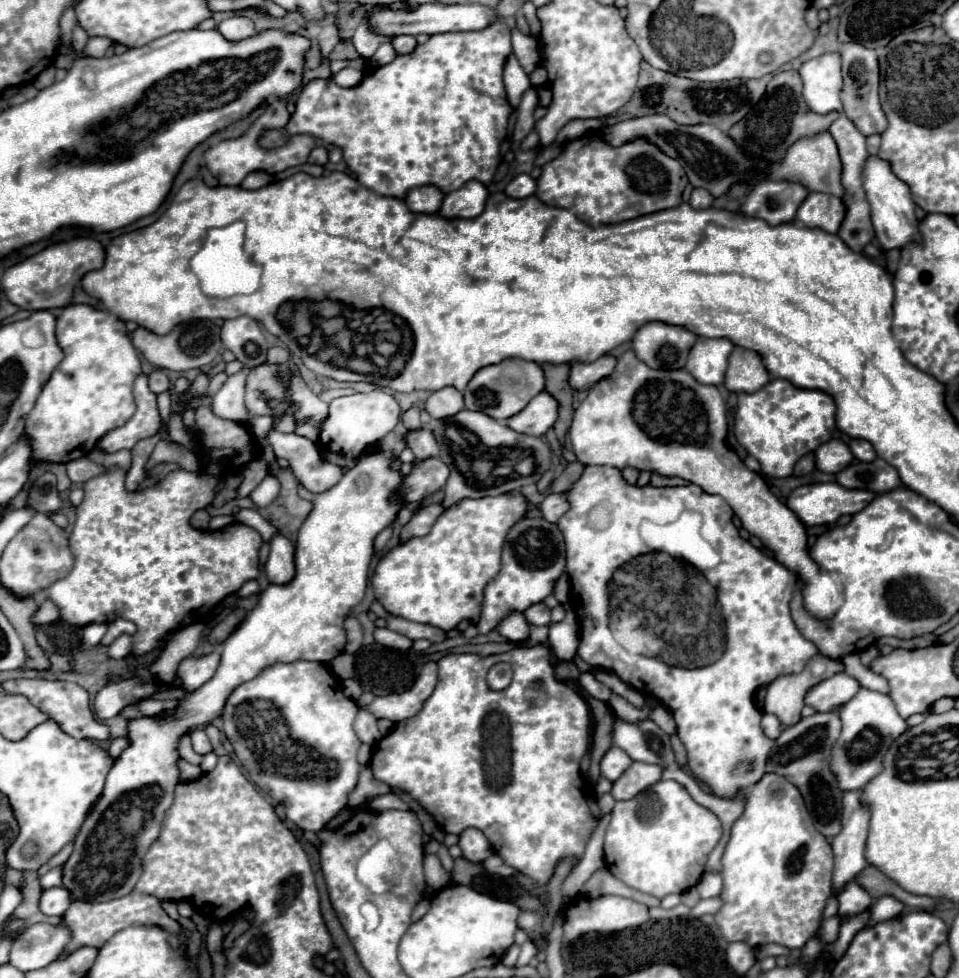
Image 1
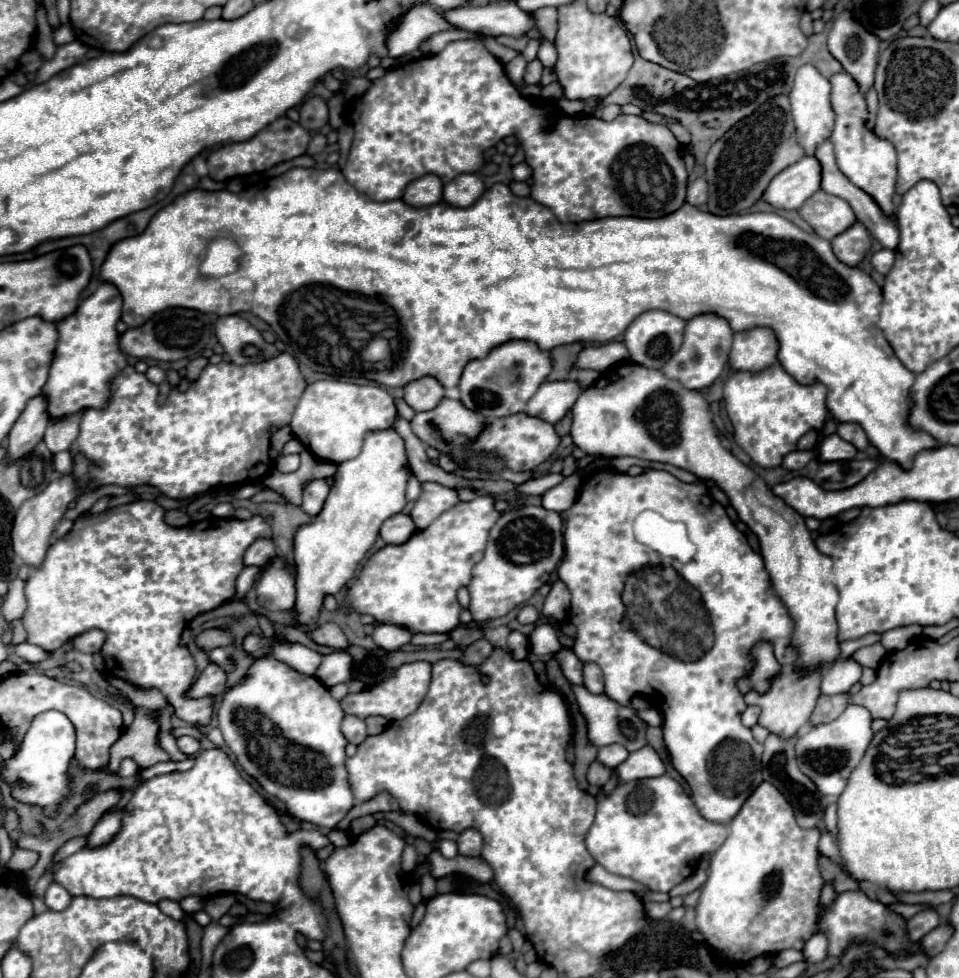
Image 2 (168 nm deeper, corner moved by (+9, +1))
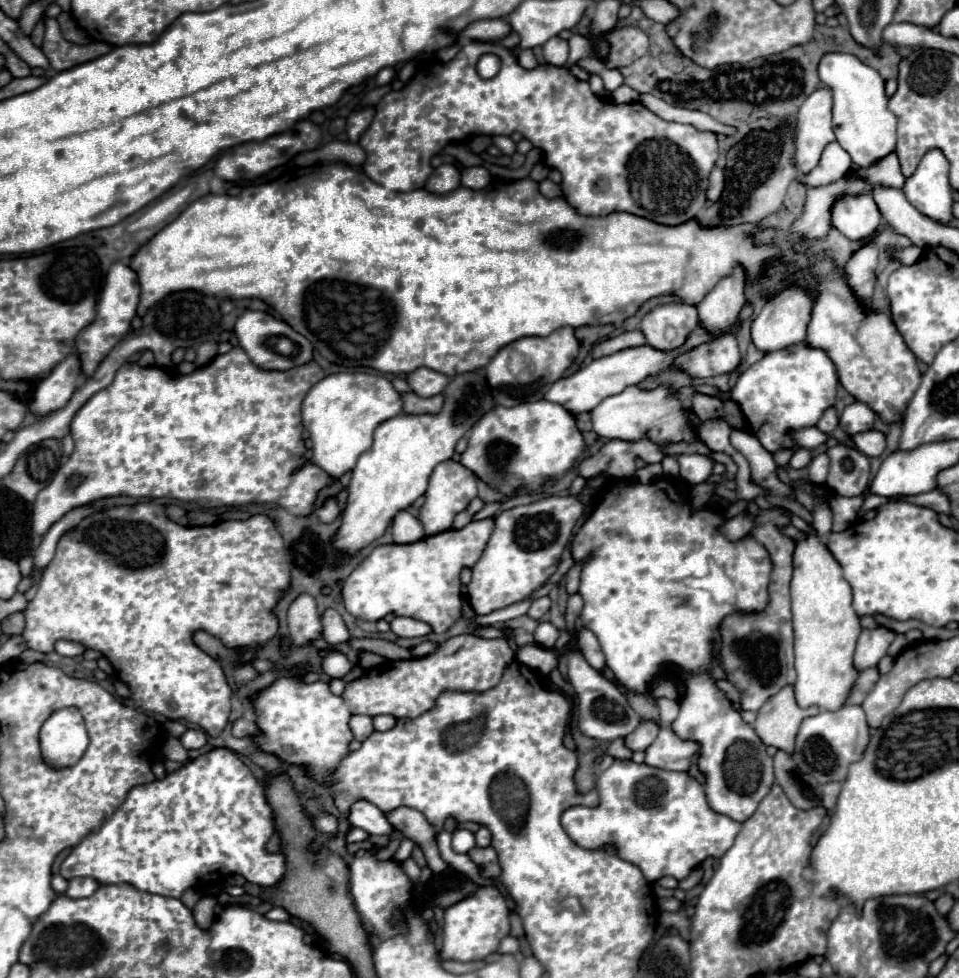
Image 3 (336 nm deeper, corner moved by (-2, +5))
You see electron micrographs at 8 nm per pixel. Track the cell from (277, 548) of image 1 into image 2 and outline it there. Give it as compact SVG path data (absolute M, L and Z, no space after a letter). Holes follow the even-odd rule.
M274 558L268 568L262 570L264 574L256 582L258 604L272 612L288 612L296 604L296 586L294 578L286 572L284 562Z

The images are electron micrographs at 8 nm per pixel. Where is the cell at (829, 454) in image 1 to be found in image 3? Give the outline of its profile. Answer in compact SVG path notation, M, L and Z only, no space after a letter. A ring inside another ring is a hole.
M869 430L867 434L855 434L851 436L851 442L867 456L879 456L885 450L885 436L877 430Z

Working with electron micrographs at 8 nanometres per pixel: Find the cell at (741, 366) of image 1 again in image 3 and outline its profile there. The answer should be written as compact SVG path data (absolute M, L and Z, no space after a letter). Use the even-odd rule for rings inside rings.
M799 286L783 290L775 300L769 300L761 314L751 324L751 340L757 350L761 352L775 352L775 350L787 350L789 346L801 344L805 340L805 328L811 318L811 298L807 292Z

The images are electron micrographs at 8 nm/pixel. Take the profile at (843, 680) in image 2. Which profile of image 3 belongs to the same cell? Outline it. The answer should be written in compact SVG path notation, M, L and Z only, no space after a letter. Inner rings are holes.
M885 628L863 630L857 640L857 648L855 648L855 656L853 656L855 670L863 672L867 668L875 668L877 662L885 656L893 638L895 638L895 632L885 630Z

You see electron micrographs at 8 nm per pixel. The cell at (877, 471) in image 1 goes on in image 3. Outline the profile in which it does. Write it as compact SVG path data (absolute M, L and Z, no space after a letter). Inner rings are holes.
M837 444L827 450L829 454L829 476L827 488L839 496L857 496L869 484L869 458L851 446Z

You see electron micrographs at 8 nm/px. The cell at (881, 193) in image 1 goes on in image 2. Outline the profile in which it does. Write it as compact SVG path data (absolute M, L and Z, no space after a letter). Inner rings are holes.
M836 72L830 78L832 92L830 92L830 104L834 110L834 130L830 134L830 142L834 144L834 154L838 168L864 192L868 192L878 206L886 212L894 212L892 196L894 196L894 184L896 184L896 150L886 140L880 138L874 130L870 130L868 124L868 106L866 98L860 92L860 86L856 86L856 80L848 72Z

